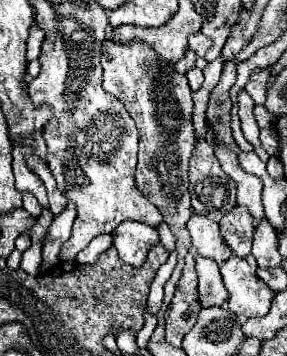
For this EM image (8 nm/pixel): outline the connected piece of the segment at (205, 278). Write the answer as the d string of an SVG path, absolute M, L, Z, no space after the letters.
M195 254L195 270L199 274L199 302L203 306L223 306L227 290L221 280L219 266L211 258Z

